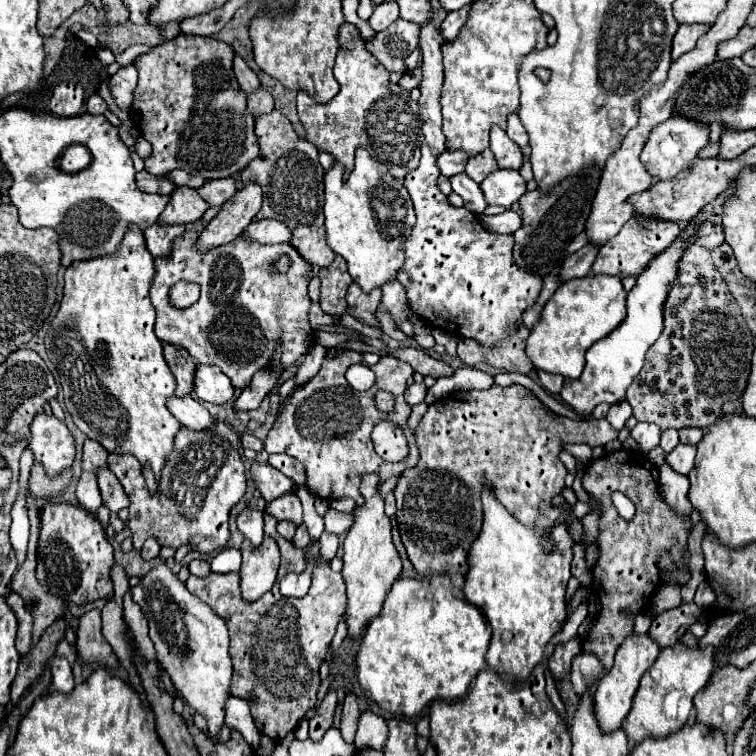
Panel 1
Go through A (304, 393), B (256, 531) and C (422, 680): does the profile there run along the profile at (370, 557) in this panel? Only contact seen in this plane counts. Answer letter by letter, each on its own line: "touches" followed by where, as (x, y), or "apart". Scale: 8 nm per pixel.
A: touches (360, 484)
B: apart
C: touches (381, 608)

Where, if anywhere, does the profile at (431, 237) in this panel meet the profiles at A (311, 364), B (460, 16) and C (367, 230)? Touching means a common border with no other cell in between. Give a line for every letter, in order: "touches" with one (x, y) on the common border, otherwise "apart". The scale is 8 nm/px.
A: apart
B: touches (442, 34)
C: touches (410, 230)

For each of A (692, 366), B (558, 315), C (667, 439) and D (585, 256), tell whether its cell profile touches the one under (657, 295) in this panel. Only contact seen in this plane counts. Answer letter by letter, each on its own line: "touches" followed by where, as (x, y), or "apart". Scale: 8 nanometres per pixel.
A: touches (662, 317)
B: touches (601, 339)
C: apart
D: apart

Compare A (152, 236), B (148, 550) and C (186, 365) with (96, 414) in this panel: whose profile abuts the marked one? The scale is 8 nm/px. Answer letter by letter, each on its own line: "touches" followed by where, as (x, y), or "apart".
A: touches (146, 246)
B: apart
C: touches (169, 368)

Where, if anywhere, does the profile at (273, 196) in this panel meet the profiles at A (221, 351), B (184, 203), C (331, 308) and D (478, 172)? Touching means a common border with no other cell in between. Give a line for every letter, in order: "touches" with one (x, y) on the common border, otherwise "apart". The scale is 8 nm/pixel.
A: touches (299, 253)
B: apart
C: touches (329, 264)
D: apart

